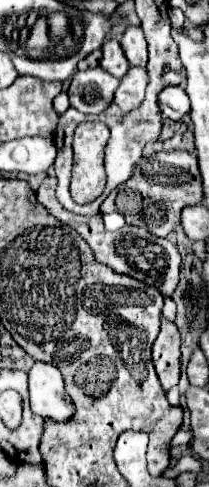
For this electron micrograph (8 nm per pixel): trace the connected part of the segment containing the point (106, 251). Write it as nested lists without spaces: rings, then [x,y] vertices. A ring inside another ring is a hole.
[[[46,176],[42,180],[42,184],[40,184],[40,188],[36,190],[38,202],[52,216],[56,216],[60,222],[64,222],[64,224],[72,226],[74,230],[78,230],[80,236],[92,248],[92,252],[94,252],[94,256],[96,256],[96,260],[100,264],[112,268],[118,274],[126,274],[126,276],[132,276],[132,278],[136,278],[136,280],[140,280],[144,284],[156,286],[162,296],[172,296],[172,292],[178,286],[178,274],[180,274],[180,252],[178,252],[174,242],[170,242],[168,238],[156,238],[150,232],[146,232],[144,228],[132,226],[132,224],[122,226],[120,232],[108,232],[104,228],[104,222],[102,222],[100,214],[96,214],[96,216],[78,216],[78,214],[72,214],[72,212],[60,208],[60,202],[56,200],[54,188],[56,188],[56,178]]]

